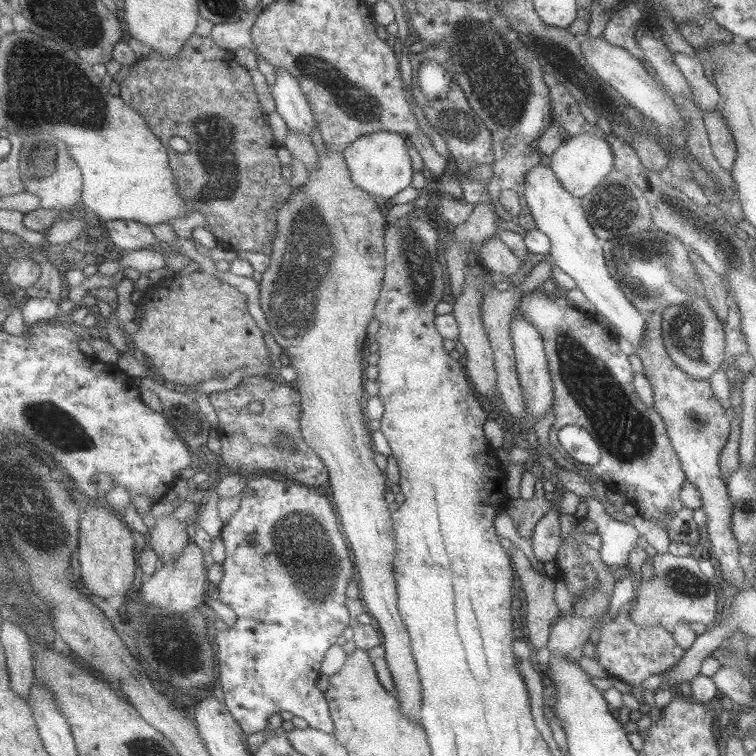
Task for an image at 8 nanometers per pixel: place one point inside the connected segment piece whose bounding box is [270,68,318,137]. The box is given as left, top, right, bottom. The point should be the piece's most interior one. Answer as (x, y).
(292, 104)

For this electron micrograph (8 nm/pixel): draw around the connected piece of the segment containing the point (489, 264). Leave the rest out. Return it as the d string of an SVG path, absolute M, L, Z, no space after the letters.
M499 235L486 240L475 255L486 269L504 275L515 274L523 264Z

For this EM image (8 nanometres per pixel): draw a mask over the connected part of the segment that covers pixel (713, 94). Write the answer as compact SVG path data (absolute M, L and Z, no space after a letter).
M673 53L672 57L679 72L686 78L690 92L692 92L690 98L696 108L702 113L716 110L718 92L714 83L709 79L702 61L683 53Z

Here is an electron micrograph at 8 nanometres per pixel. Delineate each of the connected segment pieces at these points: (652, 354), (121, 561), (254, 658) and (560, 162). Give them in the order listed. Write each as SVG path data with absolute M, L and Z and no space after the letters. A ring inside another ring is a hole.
M660 312L651 313L644 318L643 340L635 355L643 365L643 375L652 389L652 408L659 414L665 426L673 450L678 456L681 472L685 481L693 484L699 492L701 509L706 515L706 528L710 542L710 551L723 574L723 579L741 589L744 571L739 567L738 542L730 531L730 514L732 502L727 495L727 484L723 481L718 467L718 456L725 446L731 420L727 410L712 395L710 384L705 379L692 379L681 372L669 360L663 340L661 340Z
M90 502L82 509L80 523L80 577L84 580L81 587L86 587L91 594L98 594L101 598L111 596L127 596L133 588L133 582L137 580L137 564L135 564L135 538L125 520L117 518L111 510L100 507L96 502Z
M271 475L253 476L249 480L248 487L255 494L242 496L239 510L234 510L234 515L221 531L226 557L221 564L223 566L223 577L217 586L218 594L220 595L221 602L236 613L234 626L229 627L224 632L216 632L216 646L219 647L220 680L224 693L224 702L235 717L235 720L242 725L242 729L248 734L264 732L263 730L269 726L269 718L273 714L283 712L283 710L303 718L311 728L335 734L336 724L330 711L330 701L327 700L326 692L319 690L317 680L321 678L323 661L326 659L327 651L334 644L342 642L345 630L351 627L352 616L346 602L349 597L348 588L350 580L357 578L357 568L352 548L350 547L350 541L347 540L346 533L342 531L342 523L335 501L333 498L321 496L315 488ZM247 538L254 539L255 544L248 544Z
M590 133L567 136L551 154L551 170L571 196L581 198L589 194L613 169L614 155L610 144L602 137Z

